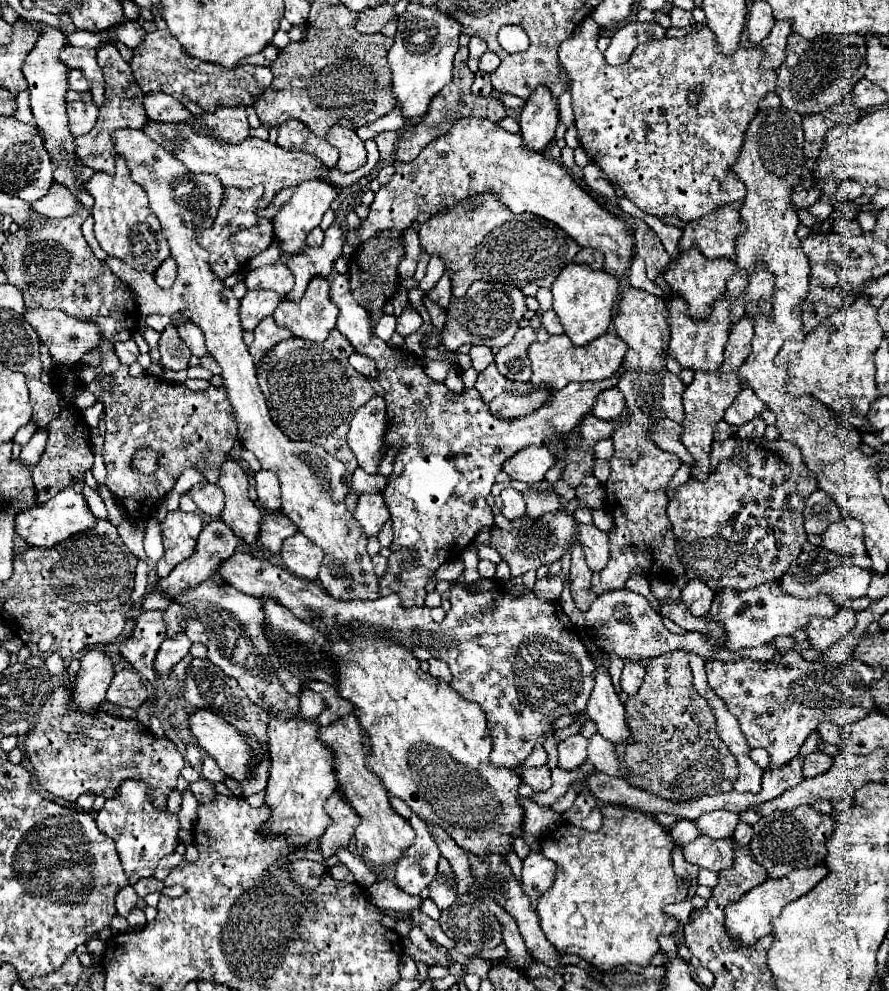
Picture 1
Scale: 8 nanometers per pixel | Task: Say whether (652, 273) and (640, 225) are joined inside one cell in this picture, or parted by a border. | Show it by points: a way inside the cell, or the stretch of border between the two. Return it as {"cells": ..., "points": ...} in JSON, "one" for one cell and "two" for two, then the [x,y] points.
{"cells":"one","points":[[641,243]]}

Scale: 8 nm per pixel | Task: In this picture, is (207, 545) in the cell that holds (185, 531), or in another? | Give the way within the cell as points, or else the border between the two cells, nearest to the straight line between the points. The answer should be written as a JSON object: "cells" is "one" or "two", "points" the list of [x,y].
{"cells":"two","points":[[173,570],[178,564],[181,564],[181,561],[186,561],[189,557],[193,556],[199,535],[204,529],[206,521]]}

